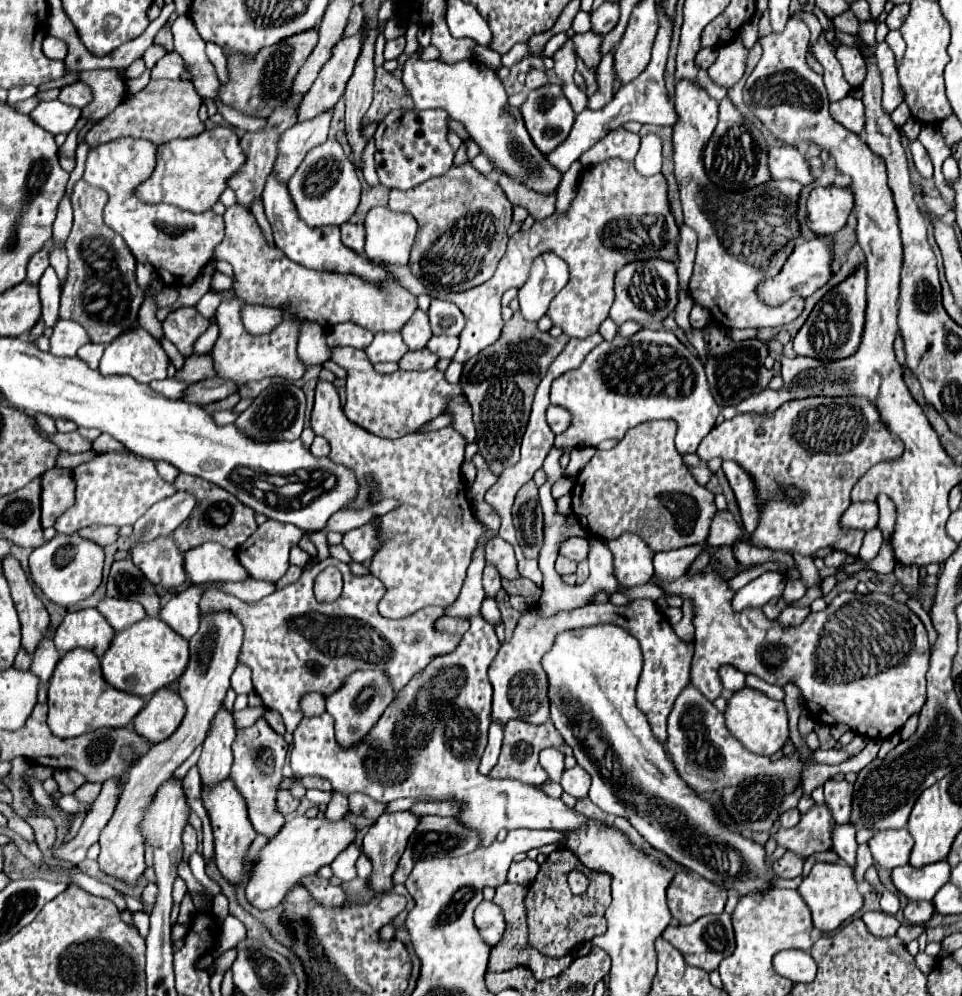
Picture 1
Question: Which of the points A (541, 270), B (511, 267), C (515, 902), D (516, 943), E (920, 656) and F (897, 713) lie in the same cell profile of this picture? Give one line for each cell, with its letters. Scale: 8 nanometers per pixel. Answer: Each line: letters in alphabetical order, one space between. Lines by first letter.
A
B
C D
E F

